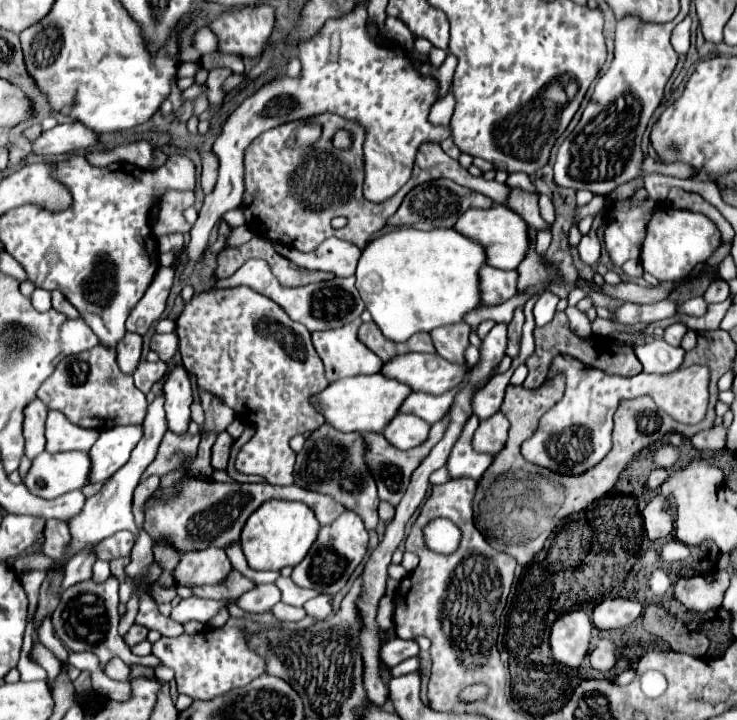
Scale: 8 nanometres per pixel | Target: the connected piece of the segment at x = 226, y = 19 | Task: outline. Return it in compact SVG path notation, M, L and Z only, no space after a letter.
M267 4L245 6L221 14L211 22L211 30L219 38L219 50L239 56L259 56L265 40L275 24L273 8Z

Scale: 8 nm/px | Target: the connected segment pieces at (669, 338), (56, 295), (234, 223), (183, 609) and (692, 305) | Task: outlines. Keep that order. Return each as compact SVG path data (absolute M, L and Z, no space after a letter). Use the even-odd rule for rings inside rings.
M675 322L675 324L671 324L671 326L665 328L663 340L665 340L667 344L671 344L671 346L681 346L681 338L683 338L685 332L687 332L687 326L681 324L681 322Z
M59 290L51 292L51 296L53 296L53 308L55 308L55 310L59 310L61 314L65 314L65 316L69 316L69 318L77 318L77 316L79 316L79 312L73 308L73 304L71 304Z
M235 208L235 210L231 210L231 212L225 212L225 214L223 214L223 220L229 224L231 230L235 230L235 228L239 228L239 226L245 224L243 212L241 212L239 208Z
M183 598L173 610L171 610L171 620L175 622L189 622L189 620L199 620L199 622L209 622L209 618L225 604L233 604L233 600L225 600L225 602L215 602L215 600L203 600L203 598Z
M691 298L681 306L679 312L689 316L703 316L707 312L707 302L703 302L703 298Z

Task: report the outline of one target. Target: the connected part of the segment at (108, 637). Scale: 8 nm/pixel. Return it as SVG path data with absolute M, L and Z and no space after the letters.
M109 576L105 582L95 582L89 578L85 582L79 582L63 590L59 606L51 616L55 636L73 652L83 652L83 650L95 652L101 660L101 666L105 666L105 662L113 656L119 656L125 664L143 664L149 668L163 666L163 662L153 654L149 654L147 658L135 656L131 648L125 644L125 640L117 634L117 624L119 624L117 588L119 588L119 580L115 576Z

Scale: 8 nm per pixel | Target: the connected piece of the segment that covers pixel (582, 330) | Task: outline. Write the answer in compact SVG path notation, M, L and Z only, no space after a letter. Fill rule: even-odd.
M567 308L565 314L567 314L567 318L569 318L569 328L571 328L571 332L573 332L575 336L579 336L581 340L591 338L591 324L589 324L587 316L585 316L581 310L577 310L577 308Z

